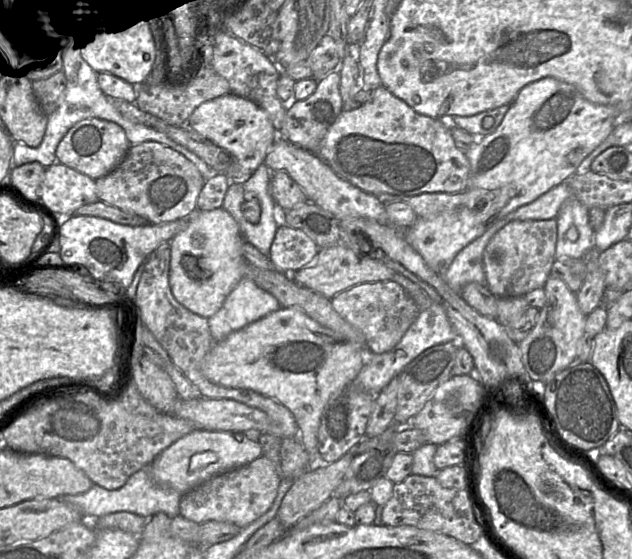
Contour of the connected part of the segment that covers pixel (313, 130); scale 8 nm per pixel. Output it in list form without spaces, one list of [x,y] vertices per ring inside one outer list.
[[[330,72],[320,80],[312,95],[304,100],[292,101],[286,104],[286,114],[283,125],[278,131],[278,137],[300,146],[318,156],[318,147],[330,126],[344,110],[340,94],[340,74]]]

